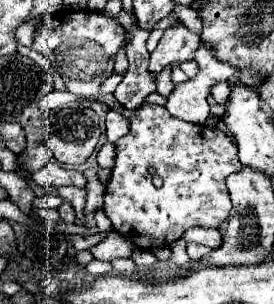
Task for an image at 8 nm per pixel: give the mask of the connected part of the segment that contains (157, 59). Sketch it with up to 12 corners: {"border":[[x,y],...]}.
{"border":[[182,21],[164,29],[150,71],[192,61],[200,35]]}

